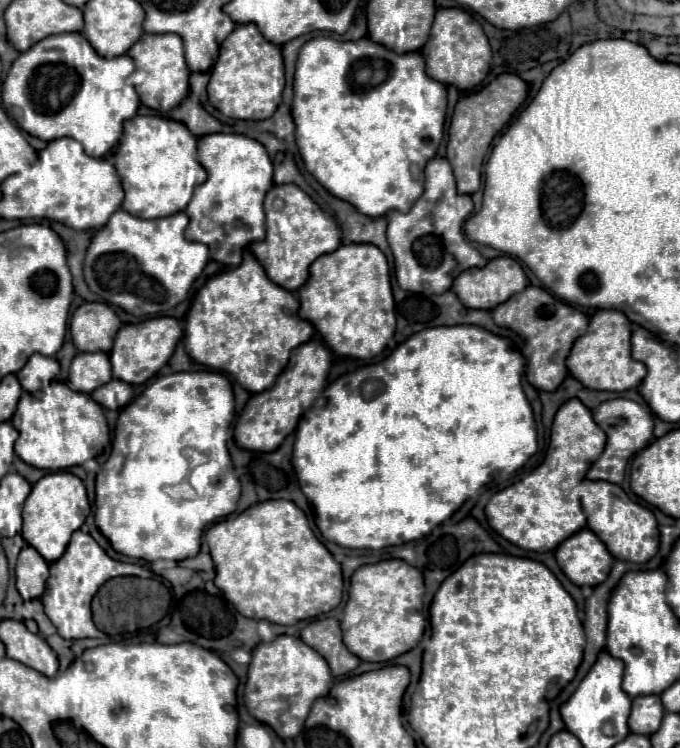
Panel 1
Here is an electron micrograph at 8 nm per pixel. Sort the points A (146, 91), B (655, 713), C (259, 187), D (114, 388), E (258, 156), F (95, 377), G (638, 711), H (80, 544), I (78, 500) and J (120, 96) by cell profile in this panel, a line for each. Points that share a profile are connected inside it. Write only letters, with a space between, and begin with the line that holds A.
A
B G
C E
D
F
H
I
J

